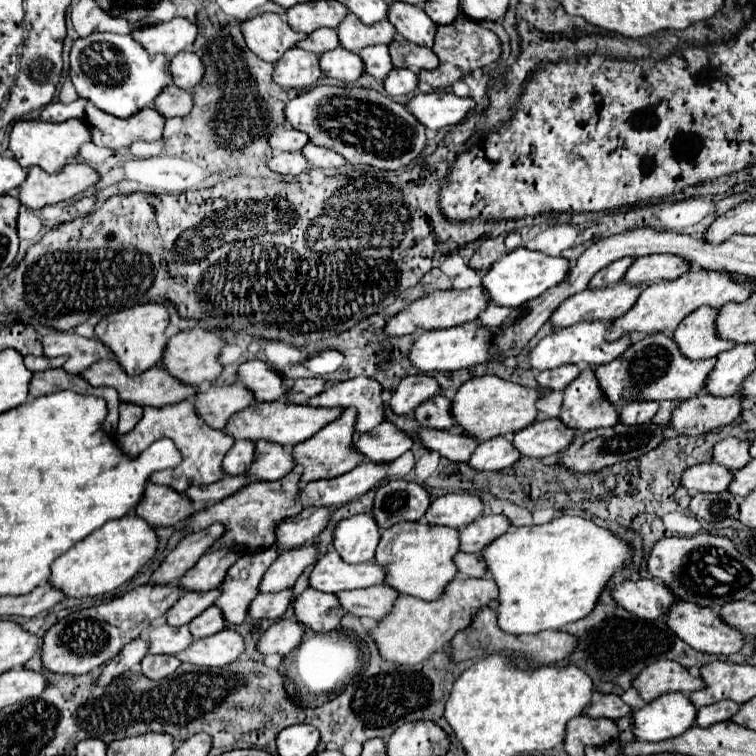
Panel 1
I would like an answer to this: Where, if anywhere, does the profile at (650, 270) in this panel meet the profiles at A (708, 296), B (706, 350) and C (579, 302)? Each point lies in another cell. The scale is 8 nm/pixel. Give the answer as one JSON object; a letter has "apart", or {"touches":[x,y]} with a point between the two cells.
{"A":{"touches":[667,280]},"B":"apart","C":{"touches":[632,283]}}

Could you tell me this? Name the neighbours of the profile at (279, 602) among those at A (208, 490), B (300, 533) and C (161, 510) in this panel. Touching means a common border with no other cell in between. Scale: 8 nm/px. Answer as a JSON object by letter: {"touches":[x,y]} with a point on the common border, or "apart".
{"A":"apart","B":"apart","C":"apart"}

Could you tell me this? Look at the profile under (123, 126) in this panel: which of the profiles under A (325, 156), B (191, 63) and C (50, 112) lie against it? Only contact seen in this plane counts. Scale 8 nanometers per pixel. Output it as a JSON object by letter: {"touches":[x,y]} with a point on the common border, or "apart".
{"A":"apart","B":"apart","C":{"touches":[84,109]}}

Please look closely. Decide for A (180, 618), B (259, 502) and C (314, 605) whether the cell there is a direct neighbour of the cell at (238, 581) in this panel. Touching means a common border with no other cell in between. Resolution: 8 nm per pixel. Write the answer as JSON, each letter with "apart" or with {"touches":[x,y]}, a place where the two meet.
{"A":{"touches":[217,596]},"B":{"touches":[258,551]},"C":"apart"}

